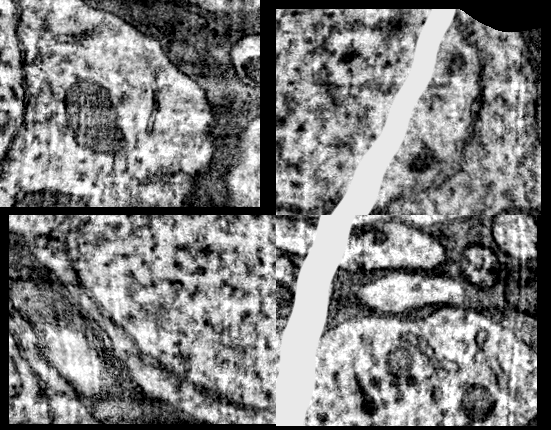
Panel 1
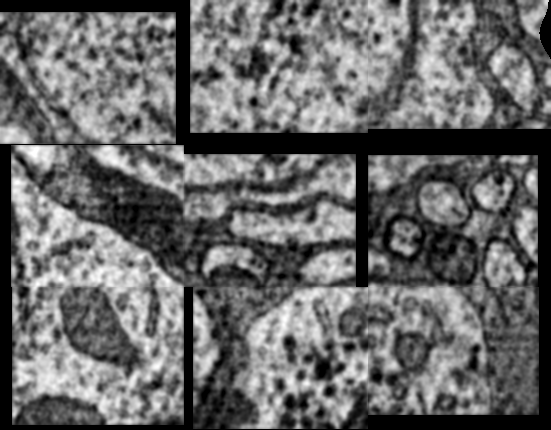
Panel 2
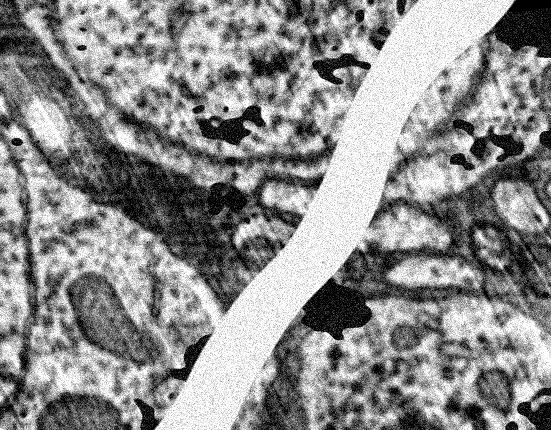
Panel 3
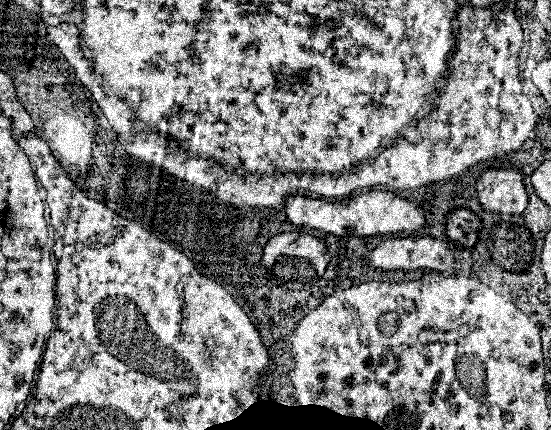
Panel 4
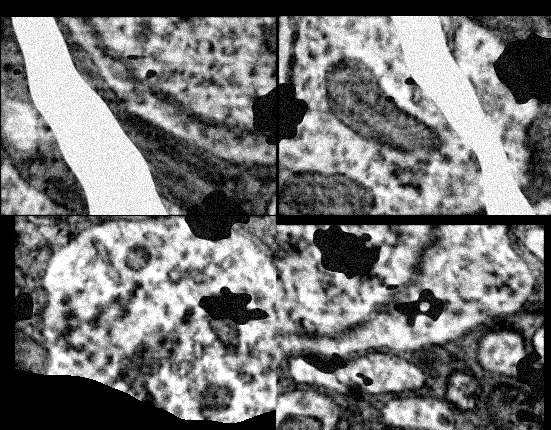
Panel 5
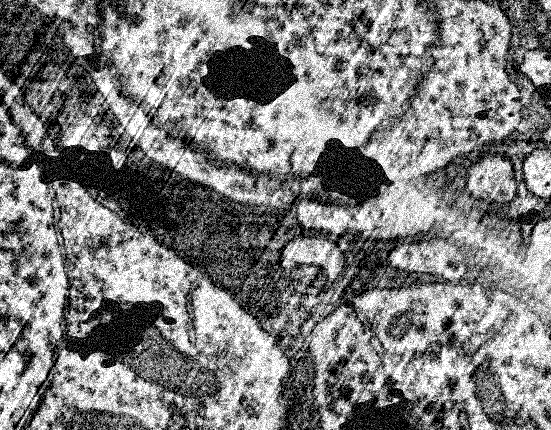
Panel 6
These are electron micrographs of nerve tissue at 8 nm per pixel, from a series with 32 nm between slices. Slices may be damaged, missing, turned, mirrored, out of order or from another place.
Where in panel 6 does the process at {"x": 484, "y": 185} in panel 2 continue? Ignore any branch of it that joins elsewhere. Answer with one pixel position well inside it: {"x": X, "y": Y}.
{"x": 545, "y": 170}

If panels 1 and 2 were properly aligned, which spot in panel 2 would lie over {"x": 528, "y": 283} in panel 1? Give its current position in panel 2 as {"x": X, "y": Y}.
{"x": 451, "y": 252}

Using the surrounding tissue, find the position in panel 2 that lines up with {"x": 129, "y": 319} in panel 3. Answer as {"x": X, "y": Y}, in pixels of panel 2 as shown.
{"x": 122, "y": 330}

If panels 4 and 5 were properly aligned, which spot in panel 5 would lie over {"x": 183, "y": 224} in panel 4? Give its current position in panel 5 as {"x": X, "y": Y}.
{"x": 183, "y": 182}

